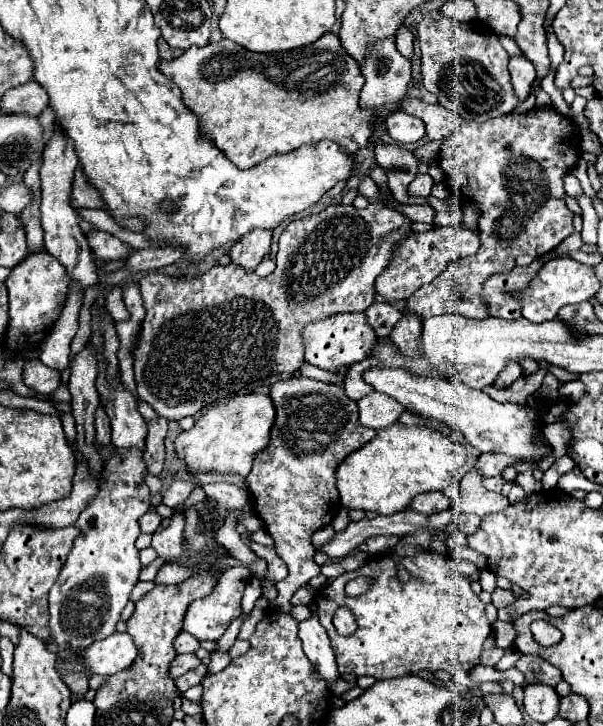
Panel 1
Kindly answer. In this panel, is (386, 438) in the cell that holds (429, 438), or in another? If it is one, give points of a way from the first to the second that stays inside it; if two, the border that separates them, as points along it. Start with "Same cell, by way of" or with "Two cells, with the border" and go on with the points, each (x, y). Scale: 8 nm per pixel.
Same cell, by way of (386, 437)

